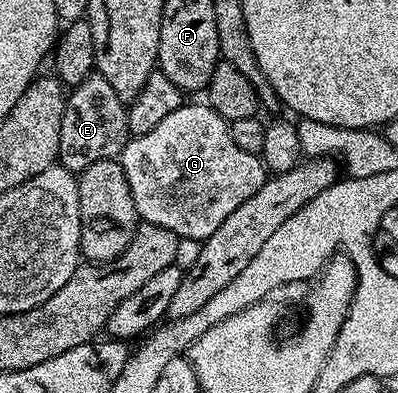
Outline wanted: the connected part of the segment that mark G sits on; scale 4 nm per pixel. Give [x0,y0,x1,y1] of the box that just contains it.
[118,103,266,243]

